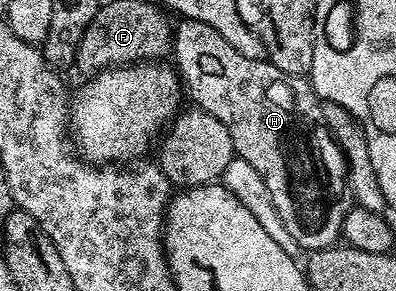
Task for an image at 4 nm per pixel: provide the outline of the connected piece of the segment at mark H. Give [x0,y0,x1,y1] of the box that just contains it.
[171,19,354,250]

